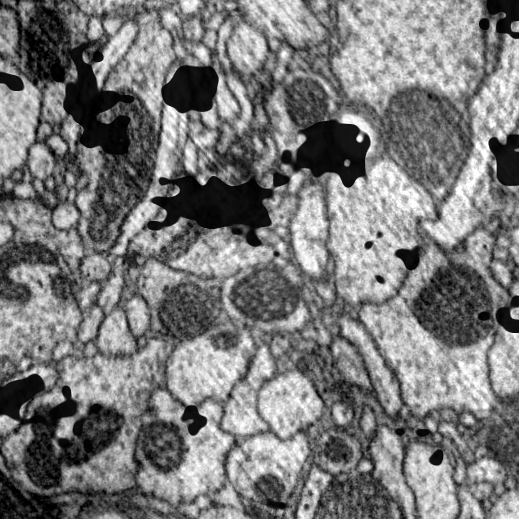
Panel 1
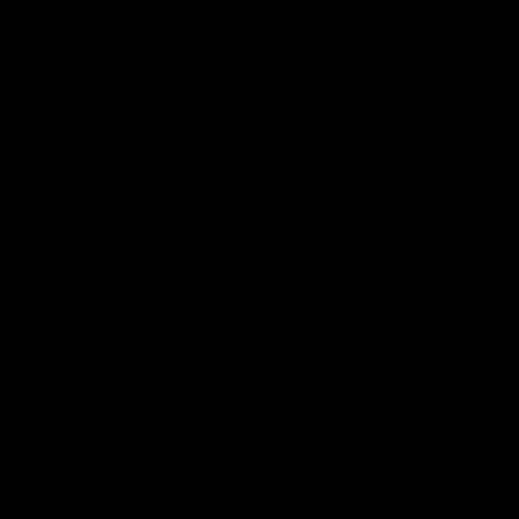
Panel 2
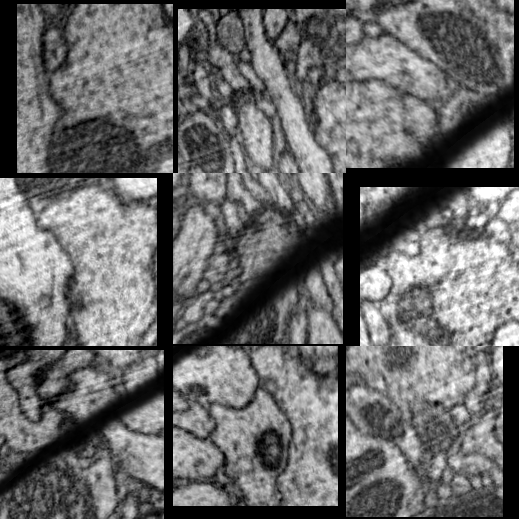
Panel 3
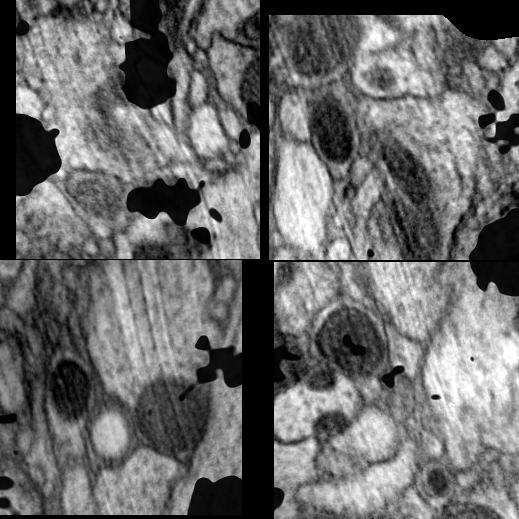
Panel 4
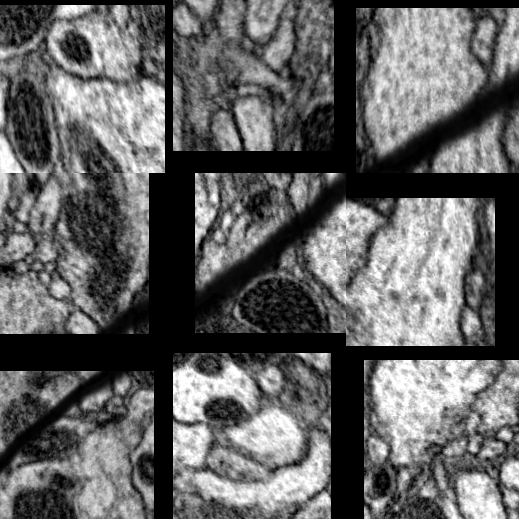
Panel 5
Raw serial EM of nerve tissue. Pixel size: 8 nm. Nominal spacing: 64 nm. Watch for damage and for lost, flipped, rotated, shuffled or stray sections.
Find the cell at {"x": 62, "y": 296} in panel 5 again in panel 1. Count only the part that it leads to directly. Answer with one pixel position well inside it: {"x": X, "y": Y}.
{"x": 66, "y": 217}

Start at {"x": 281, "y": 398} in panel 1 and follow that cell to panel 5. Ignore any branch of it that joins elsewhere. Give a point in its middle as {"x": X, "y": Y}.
{"x": 271, "y": 441}

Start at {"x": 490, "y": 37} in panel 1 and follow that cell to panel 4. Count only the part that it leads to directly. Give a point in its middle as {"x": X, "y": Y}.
{"x": 221, "y": 305}

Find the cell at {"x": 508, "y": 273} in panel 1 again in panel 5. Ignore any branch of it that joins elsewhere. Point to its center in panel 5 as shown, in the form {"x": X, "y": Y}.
{"x": 472, "y": 331}

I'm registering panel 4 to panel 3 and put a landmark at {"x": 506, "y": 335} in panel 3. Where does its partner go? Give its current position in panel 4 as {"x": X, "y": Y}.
{"x": 28, "y": 98}

